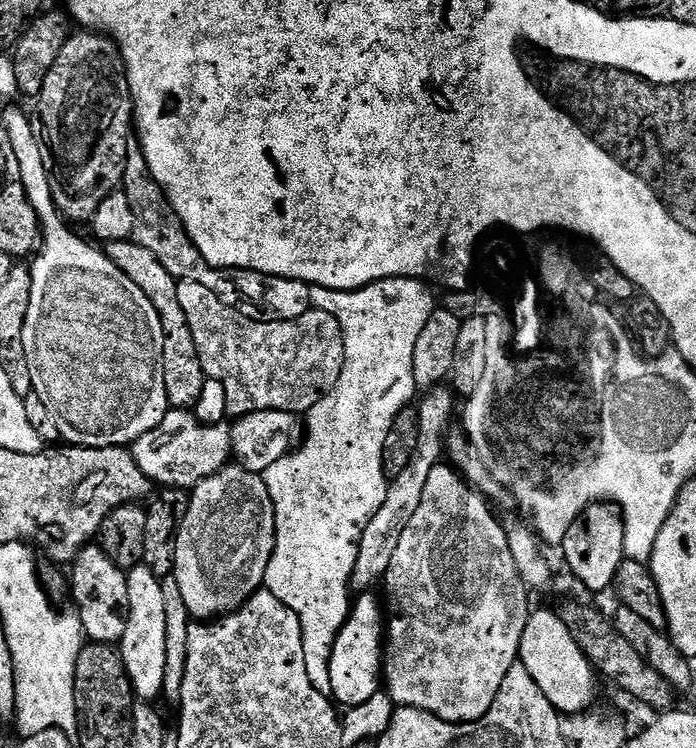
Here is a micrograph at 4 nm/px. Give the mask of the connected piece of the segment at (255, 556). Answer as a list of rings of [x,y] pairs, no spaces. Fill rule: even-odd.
[[[226,466],[221,472],[215,472],[210,478],[206,478],[201,484],[191,489],[186,518],[180,524],[180,532],[176,535],[176,566],[174,575],[178,582],[178,590],[182,590],[182,598],[186,602],[186,610],[200,622],[211,622],[230,612],[237,612],[256,592],[265,587],[264,579],[266,570],[270,566],[270,558],[274,554],[276,545],[276,515],[274,514],[274,502],[270,498],[270,490],[266,486],[263,475],[258,472],[249,472],[247,468],[239,466]]]

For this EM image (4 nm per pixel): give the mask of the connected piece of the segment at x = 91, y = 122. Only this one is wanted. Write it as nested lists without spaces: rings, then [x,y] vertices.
[[[80,30],[77,33],[77,36],[76,33],[69,35],[66,46],[62,46],[62,54],[58,54],[54,66],[50,66],[50,74],[46,74],[38,103],[40,120],[44,123],[42,136],[47,148],[44,165],[56,207],[69,221],[87,221],[98,210],[101,202],[123,185],[124,167],[130,155],[128,139],[134,136],[134,105],[124,56],[115,40],[107,34],[91,30]]]

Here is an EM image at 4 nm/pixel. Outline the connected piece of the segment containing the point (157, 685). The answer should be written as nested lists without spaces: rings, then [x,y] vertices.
[[[137,566],[128,572],[128,589],[130,590],[130,614],[126,622],[126,634],[120,639],[118,651],[124,659],[128,676],[132,680],[133,693],[141,701],[155,701],[156,695],[164,692],[166,678],[166,601],[162,599],[162,580],[150,569]]]

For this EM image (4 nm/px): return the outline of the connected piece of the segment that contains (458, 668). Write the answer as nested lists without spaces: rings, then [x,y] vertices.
[[[444,462],[430,470],[426,490],[422,490],[422,503],[418,505],[414,518],[410,518],[410,526],[402,530],[402,538],[398,538],[398,550],[394,550],[394,558],[390,561],[390,570],[386,570],[384,575],[382,589],[384,588],[385,594],[388,595],[388,604],[386,600],[386,643],[382,661],[382,684],[396,706],[429,712],[447,720],[449,724],[472,726],[485,719],[488,713],[497,707],[502,682],[506,682],[506,674],[510,674],[510,670],[518,662],[522,634],[526,630],[526,622],[530,615],[530,607],[528,608],[530,592],[518,574],[514,554],[508,545],[508,535],[504,533],[504,524],[496,521],[496,516],[488,509],[487,502],[478,493],[471,492],[460,481],[460,476],[455,471],[459,472]]]

